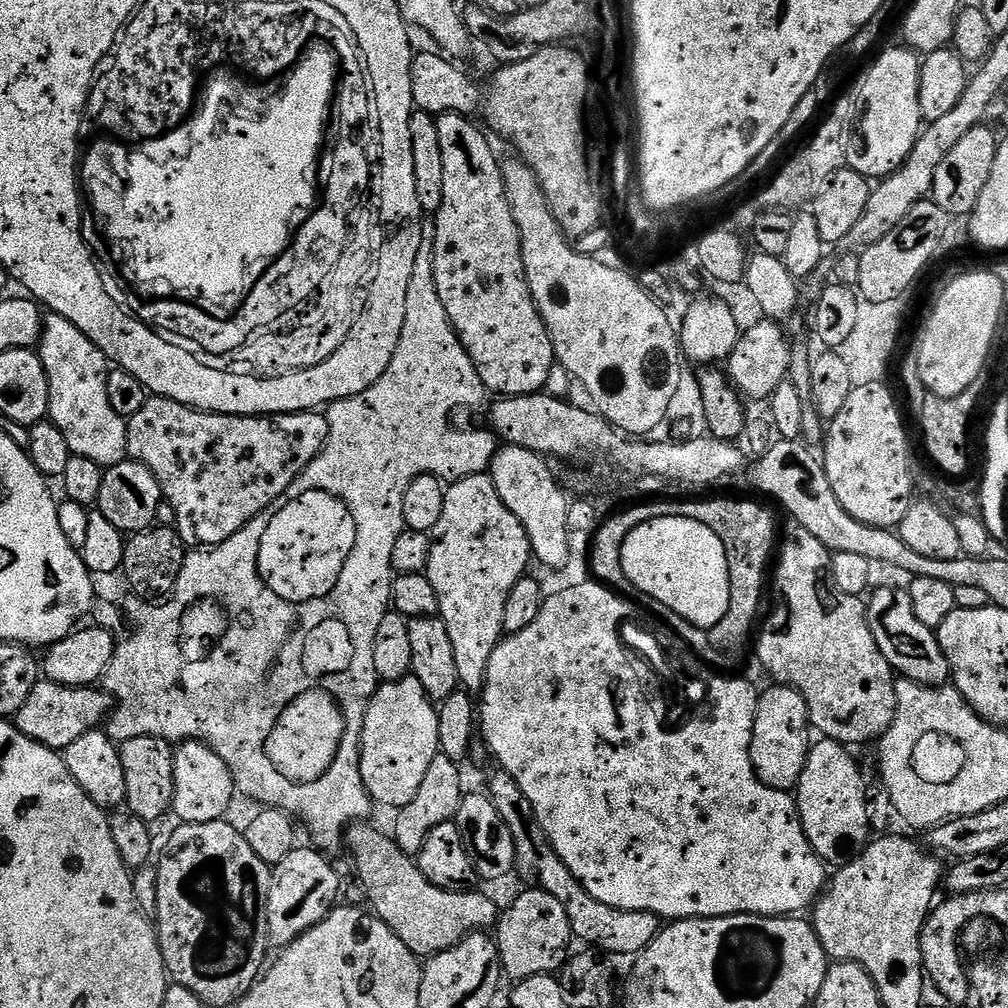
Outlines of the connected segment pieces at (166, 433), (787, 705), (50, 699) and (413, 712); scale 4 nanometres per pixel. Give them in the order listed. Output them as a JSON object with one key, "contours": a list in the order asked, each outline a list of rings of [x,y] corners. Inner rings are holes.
{"contours":[[[[152,396],[138,410],[138,414],[127,417],[128,456],[144,464],[158,478],[163,499],[174,508],[176,517],[175,529],[188,546],[211,546],[226,542],[226,538],[234,538],[238,530],[242,530],[258,514],[262,514],[276,499],[284,494],[290,485],[314,462],[314,458],[324,448],[328,440],[328,418],[319,411],[281,412],[275,416],[221,416],[218,412],[199,412],[197,408],[187,408],[185,404],[174,402],[165,396]]],[[[771,687],[759,693],[760,701],[756,707],[752,744],[748,749],[757,778],[766,786],[777,788],[780,792],[787,792],[795,789],[800,783],[800,775],[806,766],[810,747],[808,703],[796,688]]],[[[41,679],[34,690],[30,690],[30,698],[26,698],[20,711],[16,713],[14,723],[31,740],[48,748],[63,750],[78,742],[82,734],[97,731],[109,719],[113,708],[114,704],[108,693],[99,687],[71,688],[56,684],[53,680]]],[[[409,674],[403,680],[381,683],[372,695],[372,701],[368,703],[360,739],[360,769],[368,795],[377,805],[385,804],[386,807],[392,808],[391,810],[405,808],[407,804],[414,802],[414,794],[418,794],[418,789],[422,787],[430,762],[434,762],[434,758],[439,755],[441,751],[438,738],[438,708],[426,694],[422,682],[418,682],[416,676]]]]}

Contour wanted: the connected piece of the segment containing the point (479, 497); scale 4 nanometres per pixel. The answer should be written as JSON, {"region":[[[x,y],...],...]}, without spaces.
{"region":[[[485,474],[467,476],[447,485],[442,518],[438,518],[438,526],[434,526],[430,535],[432,549],[426,575],[438,594],[439,619],[443,620],[446,634],[450,634],[450,642],[454,645],[460,683],[469,693],[476,694],[484,687],[486,666],[490,666],[490,658],[505,635],[502,614],[506,610],[506,598],[510,598],[510,590],[514,590],[516,583],[529,571],[528,560],[533,559],[528,532],[522,522],[510,514],[502,498],[498,498],[491,475]]]}

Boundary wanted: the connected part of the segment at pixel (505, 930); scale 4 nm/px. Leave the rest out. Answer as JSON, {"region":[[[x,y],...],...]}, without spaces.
{"region":[[[524,890],[524,893],[521,894],[520,897],[517,898],[516,901],[513,902],[512,905],[509,906],[508,909],[501,911],[498,916],[498,923],[494,928],[494,939],[496,942],[497,948],[500,949],[500,963],[502,965],[503,971],[505,973],[508,972],[513,976],[513,981],[519,982],[525,980],[526,978],[530,978],[531,976],[547,976],[549,974],[559,973],[559,968],[562,969],[566,964],[566,957],[564,958],[564,951],[568,948],[568,943],[573,943],[574,937],[572,934],[572,927],[570,926],[570,918],[566,918],[566,910],[562,910],[562,902],[558,902],[558,898],[554,898],[550,894],[546,894],[545,892],[539,890]]]}

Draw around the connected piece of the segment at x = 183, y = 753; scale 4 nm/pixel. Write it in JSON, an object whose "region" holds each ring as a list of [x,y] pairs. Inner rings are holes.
{"region":[[[185,740],[175,749],[174,798],[172,812],[180,824],[197,824],[225,819],[229,814],[232,796],[237,795],[236,784],[230,770],[208,744],[200,740]]]}

